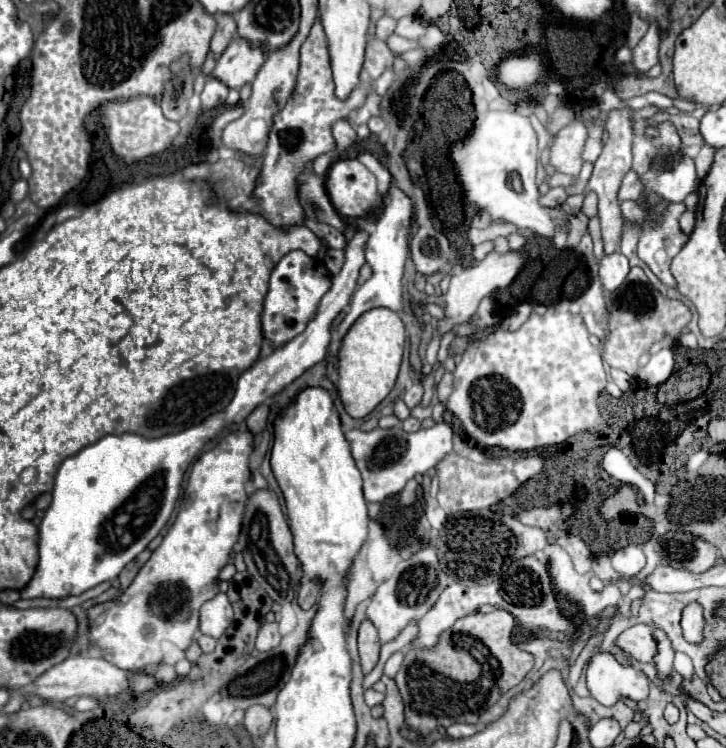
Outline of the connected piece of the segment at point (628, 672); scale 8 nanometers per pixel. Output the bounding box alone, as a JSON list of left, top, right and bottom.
[585,647,649,707]

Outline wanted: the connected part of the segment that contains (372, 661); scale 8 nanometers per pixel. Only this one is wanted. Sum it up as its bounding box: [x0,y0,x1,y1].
[359,621,379,673]

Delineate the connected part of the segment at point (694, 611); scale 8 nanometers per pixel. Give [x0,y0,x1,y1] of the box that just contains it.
[683,603,703,643]

